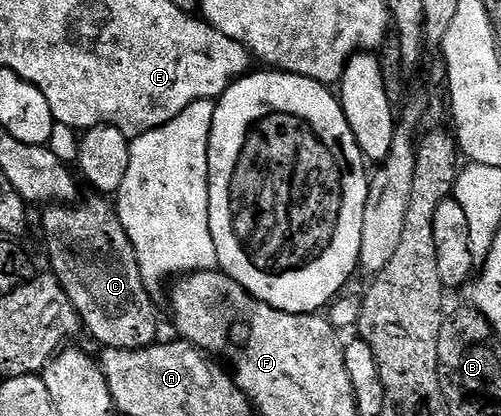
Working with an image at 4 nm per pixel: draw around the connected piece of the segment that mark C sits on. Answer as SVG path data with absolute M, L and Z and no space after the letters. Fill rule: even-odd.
M93 197L86 203L76 205L49 205L44 208L45 216L41 227L45 230L45 243L49 246L49 263L51 274L63 285L71 305L81 318L82 328L101 343L102 348L110 347L119 350L139 350L158 342L157 307L149 296L150 284L146 283L139 269L139 261L131 241L124 232L123 225L117 216L117 208L108 198Z

